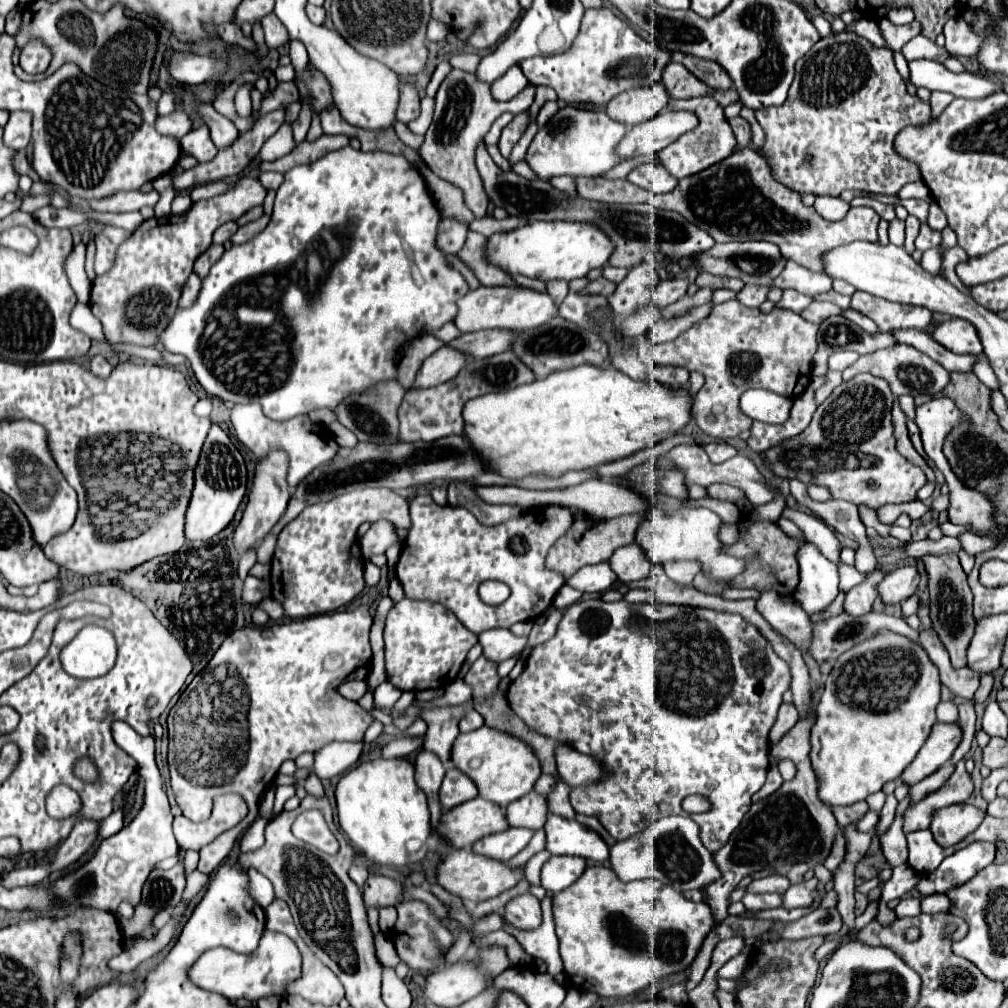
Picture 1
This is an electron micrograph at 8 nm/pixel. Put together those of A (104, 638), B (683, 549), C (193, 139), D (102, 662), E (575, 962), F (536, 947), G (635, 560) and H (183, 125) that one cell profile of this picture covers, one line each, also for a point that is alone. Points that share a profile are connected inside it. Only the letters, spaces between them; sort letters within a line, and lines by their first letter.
A D
B
C
E
F
G
H

